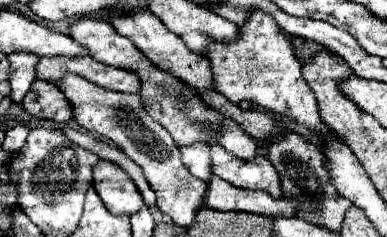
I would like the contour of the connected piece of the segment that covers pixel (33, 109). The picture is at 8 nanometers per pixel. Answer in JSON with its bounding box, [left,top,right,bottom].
[22,80,74,122]

